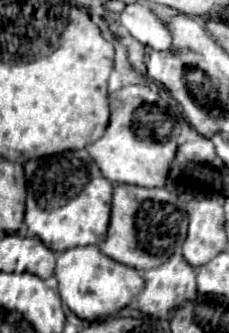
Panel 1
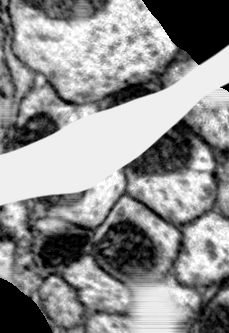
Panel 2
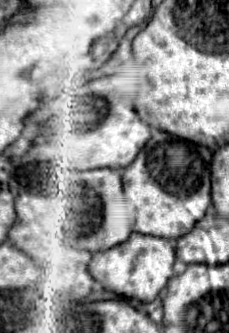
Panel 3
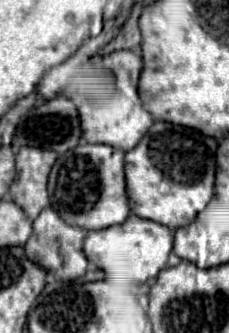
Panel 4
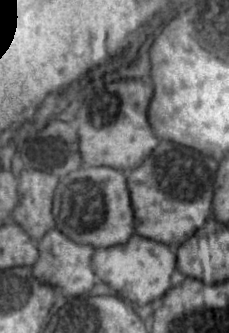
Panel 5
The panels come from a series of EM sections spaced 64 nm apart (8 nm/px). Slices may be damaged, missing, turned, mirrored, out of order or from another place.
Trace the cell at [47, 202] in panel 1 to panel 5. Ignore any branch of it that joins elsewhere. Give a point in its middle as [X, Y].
[172, 193]

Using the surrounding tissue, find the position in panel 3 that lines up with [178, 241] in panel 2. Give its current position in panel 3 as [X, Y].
[119, 240]

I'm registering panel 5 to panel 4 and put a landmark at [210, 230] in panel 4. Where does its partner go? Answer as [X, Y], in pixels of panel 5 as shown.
[211, 243]

